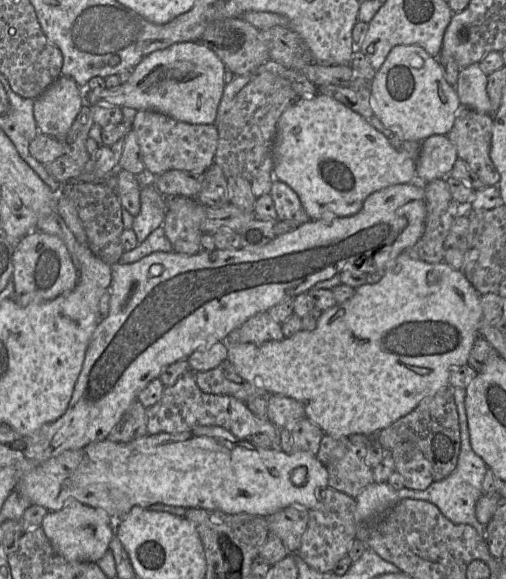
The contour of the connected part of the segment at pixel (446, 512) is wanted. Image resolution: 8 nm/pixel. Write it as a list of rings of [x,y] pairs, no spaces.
[[[455,387],[453,389],[454,402],[457,407],[460,429],[460,453],[456,468],[448,477],[440,481],[434,481],[425,490],[412,490],[404,487],[401,490],[398,490],[397,493],[400,499],[410,498],[431,502],[436,505],[440,512],[452,523],[470,525],[476,529],[480,536],[486,538],[486,525],[481,524],[477,520],[475,515],[475,505],[482,496],[482,483],[488,467],[482,458],[473,451],[470,445],[470,435],[465,409],[465,393],[465,389],[463,388]]]

